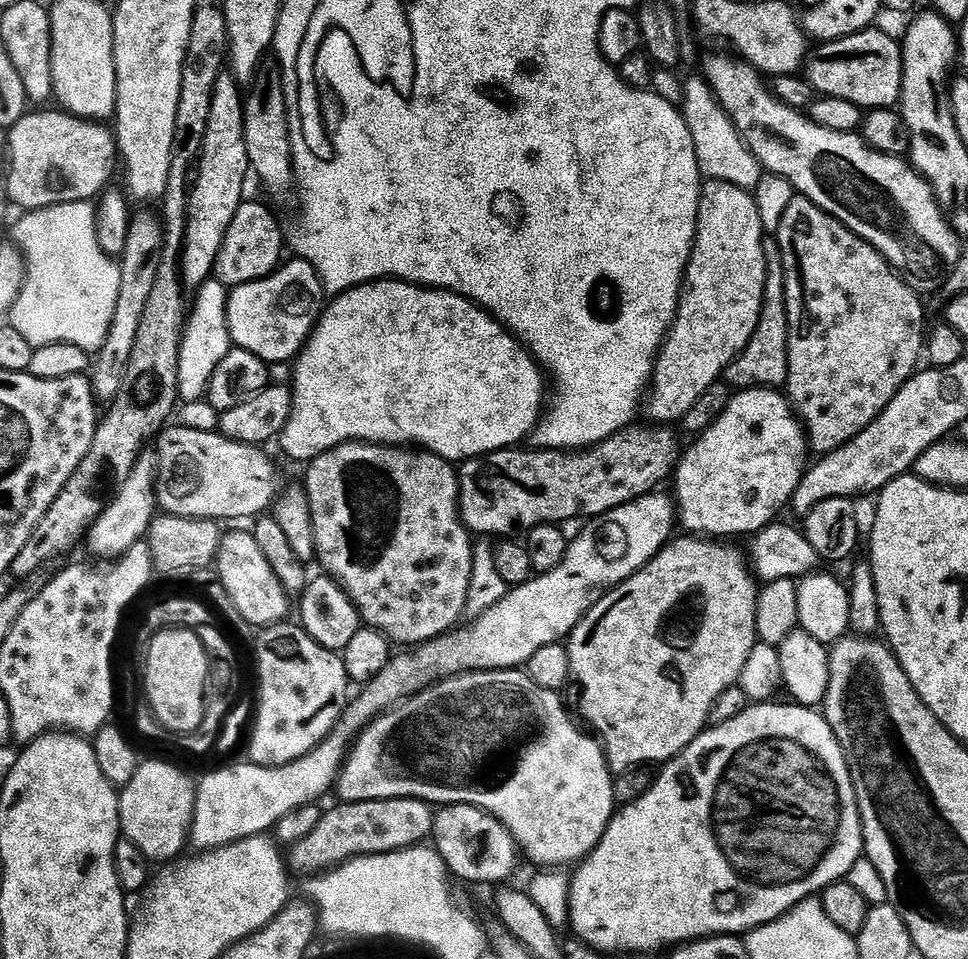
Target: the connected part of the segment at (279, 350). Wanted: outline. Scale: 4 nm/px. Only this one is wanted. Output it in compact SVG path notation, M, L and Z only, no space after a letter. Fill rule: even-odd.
M295 259L281 263L271 276L243 284L228 293L228 332L232 335L233 345L250 350L250 354L262 358L269 366L293 359L302 344L299 340L300 323L313 319L311 308L321 307L320 276L313 271L309 260Z

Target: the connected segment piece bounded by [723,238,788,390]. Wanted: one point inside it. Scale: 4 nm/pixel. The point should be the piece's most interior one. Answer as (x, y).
(763, 363)

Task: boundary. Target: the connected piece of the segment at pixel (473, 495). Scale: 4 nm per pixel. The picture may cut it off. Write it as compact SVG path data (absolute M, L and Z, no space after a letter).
M647 426L648 428L625 427L607 436L600 444L583 450L562 448L524 448L513 446L490 452L483 459L468 458L459 465L458 481L460 496L458 509L460 519L469 533L481 532L484 536L512 538L517 534L527 534L539 524L563 525L564 520L575 516L591 518L614 510L618 504L628 503L630 497L649 495L667 478L682 455L682 444L676 441L673 429L668 426Z

